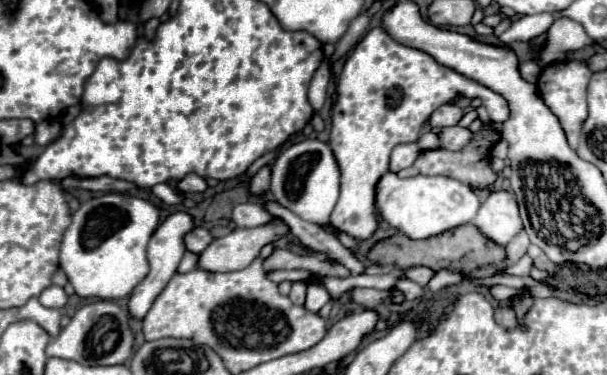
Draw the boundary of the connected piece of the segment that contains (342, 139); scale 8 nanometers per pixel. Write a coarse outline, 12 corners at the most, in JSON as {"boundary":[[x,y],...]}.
{"boundary":[[371,28],[337,84],[331,224],[369,240],[389,154],[457,94],[491,88]]}

